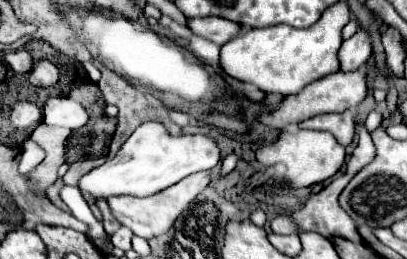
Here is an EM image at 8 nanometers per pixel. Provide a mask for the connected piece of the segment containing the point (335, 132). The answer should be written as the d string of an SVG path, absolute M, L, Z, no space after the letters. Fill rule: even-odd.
M350 110L342 114L322 114L298 124L298 128L324 130L330 132L342 146L348 146L354 140L354 114Z

